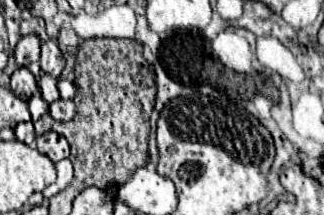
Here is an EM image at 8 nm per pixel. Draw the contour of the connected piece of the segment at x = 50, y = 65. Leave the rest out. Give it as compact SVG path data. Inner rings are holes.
M43 39L41 41L41 59L39 59L39 63L41 63L41 69L45 73L49 73L51 77L57 79L61 75L61 71L65 67L65 59L63 59L61 49L57 47L57 43L53 39Z

